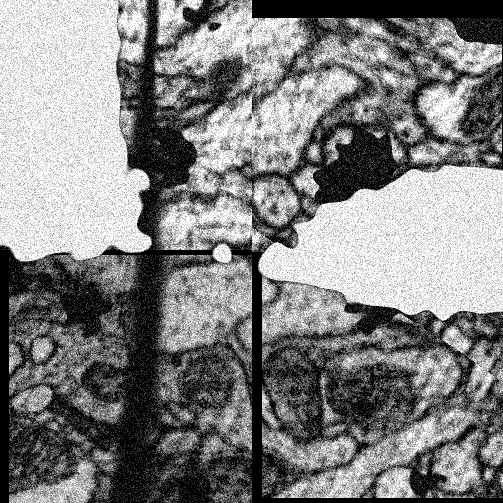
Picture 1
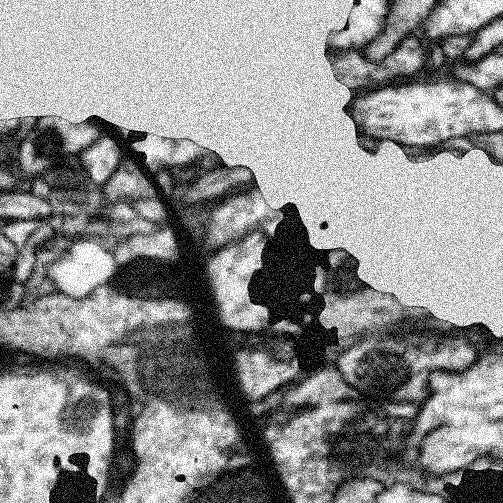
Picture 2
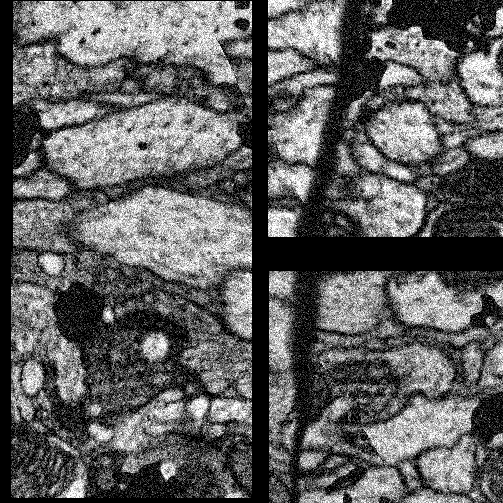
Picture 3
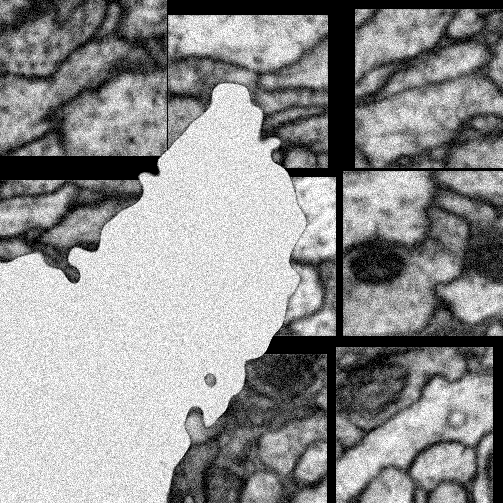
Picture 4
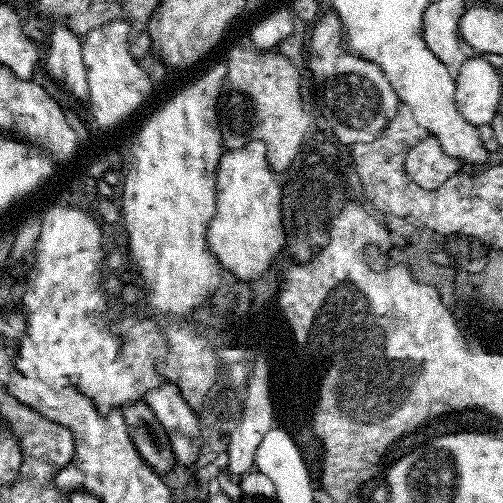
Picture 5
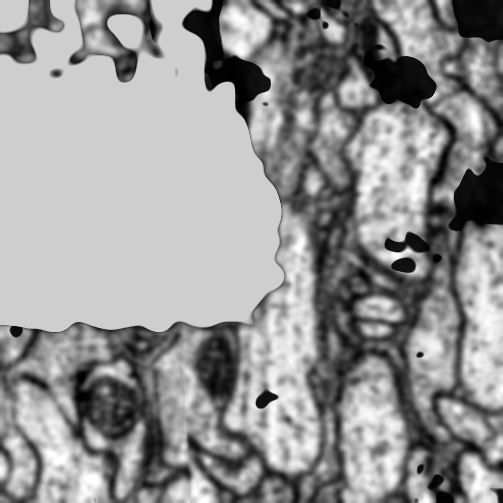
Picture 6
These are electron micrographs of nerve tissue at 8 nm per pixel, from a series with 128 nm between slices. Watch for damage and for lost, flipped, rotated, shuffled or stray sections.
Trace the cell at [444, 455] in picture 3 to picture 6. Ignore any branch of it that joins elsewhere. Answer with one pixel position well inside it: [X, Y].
[24, 468]

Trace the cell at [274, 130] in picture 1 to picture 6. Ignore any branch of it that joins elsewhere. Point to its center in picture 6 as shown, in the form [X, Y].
[372, 442]

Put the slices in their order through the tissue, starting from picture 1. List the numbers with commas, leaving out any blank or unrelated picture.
1, 3, 4, 5, 6, 2

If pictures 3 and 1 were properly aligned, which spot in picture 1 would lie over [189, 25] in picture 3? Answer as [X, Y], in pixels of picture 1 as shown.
[140, 10]

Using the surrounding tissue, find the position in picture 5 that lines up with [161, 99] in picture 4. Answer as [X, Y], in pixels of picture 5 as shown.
[50, 335]

